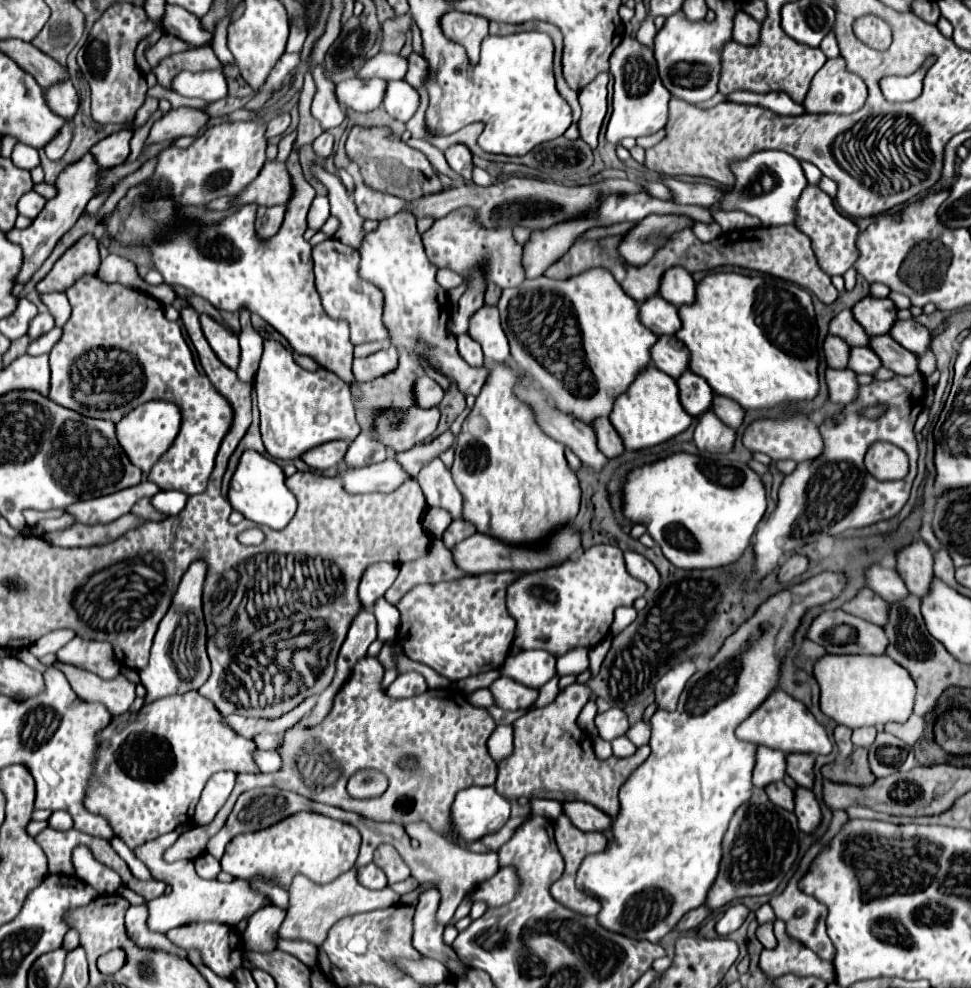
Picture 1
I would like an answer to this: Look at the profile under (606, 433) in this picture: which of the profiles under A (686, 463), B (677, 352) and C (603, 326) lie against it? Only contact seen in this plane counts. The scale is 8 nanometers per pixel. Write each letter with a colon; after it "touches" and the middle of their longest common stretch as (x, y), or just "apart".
A: apart
B: apart
C: touches (599, 420)

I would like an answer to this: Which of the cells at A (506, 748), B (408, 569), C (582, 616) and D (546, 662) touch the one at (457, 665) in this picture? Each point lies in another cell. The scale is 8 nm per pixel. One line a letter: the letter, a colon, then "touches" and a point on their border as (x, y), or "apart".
A: apart
B: touches (430, 583)
C: touches (508, 609)
D: touches (504, 661)

